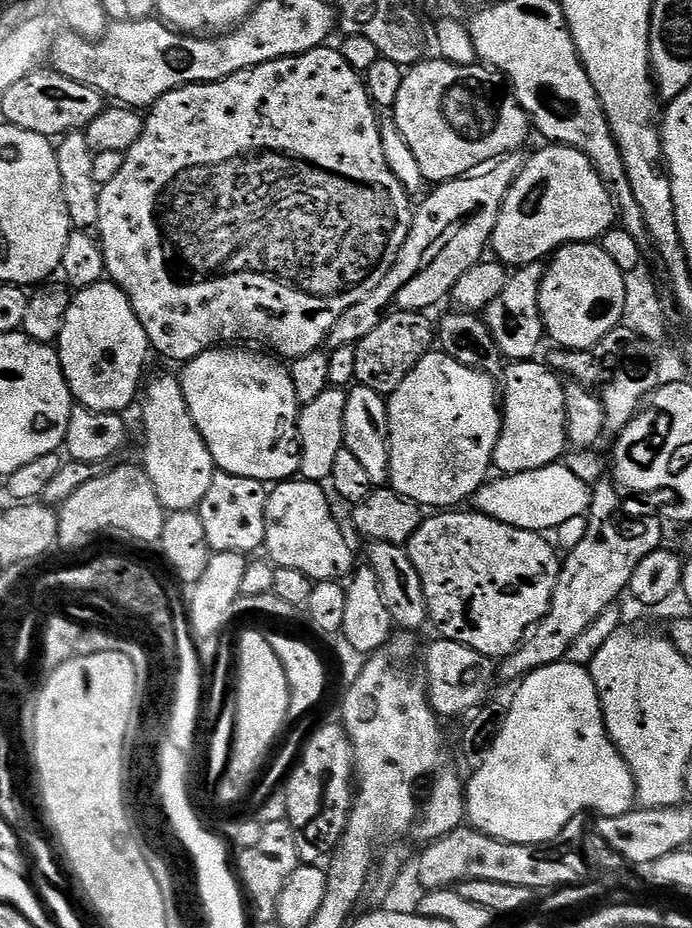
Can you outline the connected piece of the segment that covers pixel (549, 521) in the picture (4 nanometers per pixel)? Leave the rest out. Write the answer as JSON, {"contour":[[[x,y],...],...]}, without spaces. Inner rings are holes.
{"contour":[[[557,462],[550,466],[542,466],[538,470],[526,470],[525,472],[514,472],[501,475],[500,480],[489,479],[480,489],[477,490],[474,497],[475,511],[484,516],[494,518],[503,524],[509,524],[522,530],[548,534],[551,528],[560,528],[563,524],[568,524],[571,520],[587,517],[588,507],[592,505],[593,485],[582,482],[574,470],[568,468],[567,463]]]}

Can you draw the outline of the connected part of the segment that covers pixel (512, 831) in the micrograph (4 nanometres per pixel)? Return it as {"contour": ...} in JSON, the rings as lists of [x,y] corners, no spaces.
{"contour":[[[561,662],[551,664],[545,668],[539,668],[525,676],[519,681],[516,693],[512,696],[512,704],[507,705],[508,713],[506,714],[506,722],[502,726],[502,730],[498,734],[498,738],[494,738],[494,746],[490,746],[490,750],[486,754],[484,761],[475,769],[476,772],[472,777],[466,780],[466,820],[471,827],[485,832],[488,836],[493,836],[499,840],[505,840],[511,844],[541,844],[542,842],[550,842],[558,834],[562,834],[562,830],[571,820],[577,819],[581,814],[579,812],[601,812],[601,817],[621,816],[627,812],[633,811],[636,799],[636,783],[630,774],[630,766],[626,766],[626,762],[622,758],[622,754],[614,746],[614,742],[608,737],[608,731],[604,725],[604,715],[602,714],[602,706],[598,698],[598,690],[592,681],[591,671],[587,667],[576,664]]]}

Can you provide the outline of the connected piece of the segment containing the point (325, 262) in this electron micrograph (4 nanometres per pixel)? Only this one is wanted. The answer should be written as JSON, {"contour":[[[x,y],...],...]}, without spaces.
{"contour":[[[325,46],[304,52],[301,56],[284,56],[280,60],[266,62],[262,66],[254,66],[250,70],[242,70],[230,78],[219,80],[213,84],[188,84],[185,88],[175,88],[162,98],[158,98],[155,104],[147,109],[144,129],[138,142],[134,142],[132,149],[124,153],[122,170],[118,170],[118,175],[110,178],[110,182],[100,189],[96,228],[98,229],[100,249],[104,252],[104,266],[111,283],[117,284],[128,295],[128,301],[134,314],[138,314],[138,322],[142,322],[142,330],[146,330],[149,345],[155,351],[157,348],[166,359],[187,362],[208,349],[224,346],[229,342],[247,342],[249,345],[259,346],[277,357],[295,358],[317,351],[327,341],[330,330],[334,330],[334,322],[338,322],[338,318],[342,318],[342,314],[346,314],[346,310],[350,310],[350,306],[358,306],[358,302],[362,302],[362,298],[366,298],[366,294],[370,294],[370,290],[377,288],[382,282],[382,278],[386,278],[386,274],[394,266],[394,262],[406,242],[408,231],[412,229],[413,215],[413,201],[406,189],[398,182],[398,178],[394,178],[394,174],[386,162],[386,154],[382,154],[378,109],[372,103],[372,97],[368,95],[367,83],[362,79],[361,73],[353,70],[350,62],[346,62],[346,58],[339,50],[332,46]]]}

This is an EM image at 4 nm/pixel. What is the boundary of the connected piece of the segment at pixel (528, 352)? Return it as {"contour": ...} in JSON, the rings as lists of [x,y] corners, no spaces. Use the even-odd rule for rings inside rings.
{"contour":[[[534,264],[519,265],[509,275],[506,290],[494,298],[482,313],[482,319],[488,325],[490,334],[500,347],[501,356],[509,361],[531,360],[537,355],[540,343],[545,343],[544,317],[540,314],[540,291],[544,282],[545,265]]]}

